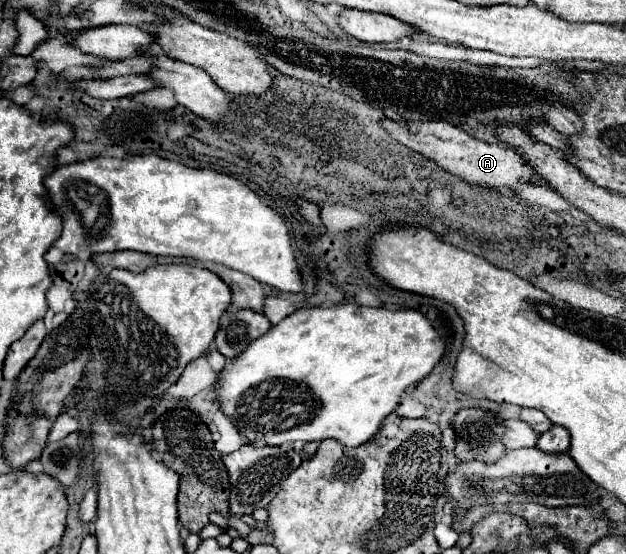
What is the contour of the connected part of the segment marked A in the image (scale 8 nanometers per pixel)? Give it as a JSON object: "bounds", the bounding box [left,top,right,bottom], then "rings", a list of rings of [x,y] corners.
{"bounds":[381,119,543,191],"rings":[[[381,119],[381,127],[393,135],[393,139],[397,139],[399,143],[403,143],[405,147],[433,159],[437,165],[441,165],[443,169],[447,169],[449,173],[463,177],[469,183],[477,183],[483,187],[491,187],[491,189],[501,189],[501,191],[513,191],[515,183],[523,183],[523,181],[539,181],[543,185],[543,181],[537,177],[537,173],[523,163],[523,159],[509,147],[501,145],[501,143],[485,143],[479,141],[471,135],[467,135],[465,131],[461,131],[461,127],[455,127],[453,123],[445,123],[445,121],[393,121],[393,119]]]}

